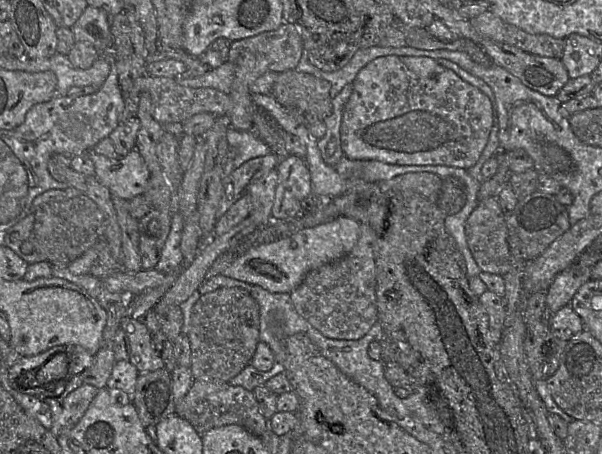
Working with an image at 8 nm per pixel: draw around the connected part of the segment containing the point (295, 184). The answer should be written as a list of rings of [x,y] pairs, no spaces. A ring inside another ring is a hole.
[[[288,155],[277,167],[278,183],[272,208],[273,220],[299,217],[302,201],[312,194],[311,173],[303,158]]]

